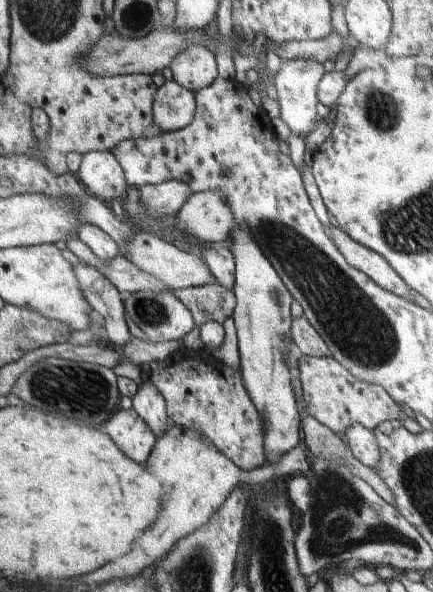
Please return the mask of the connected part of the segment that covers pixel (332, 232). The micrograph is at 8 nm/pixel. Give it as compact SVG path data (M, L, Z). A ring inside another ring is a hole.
M331 225L327 231L352 267L367 273L386 291L413 302L412 288L401 278L401 275L386 258L362 245L339 227Z

